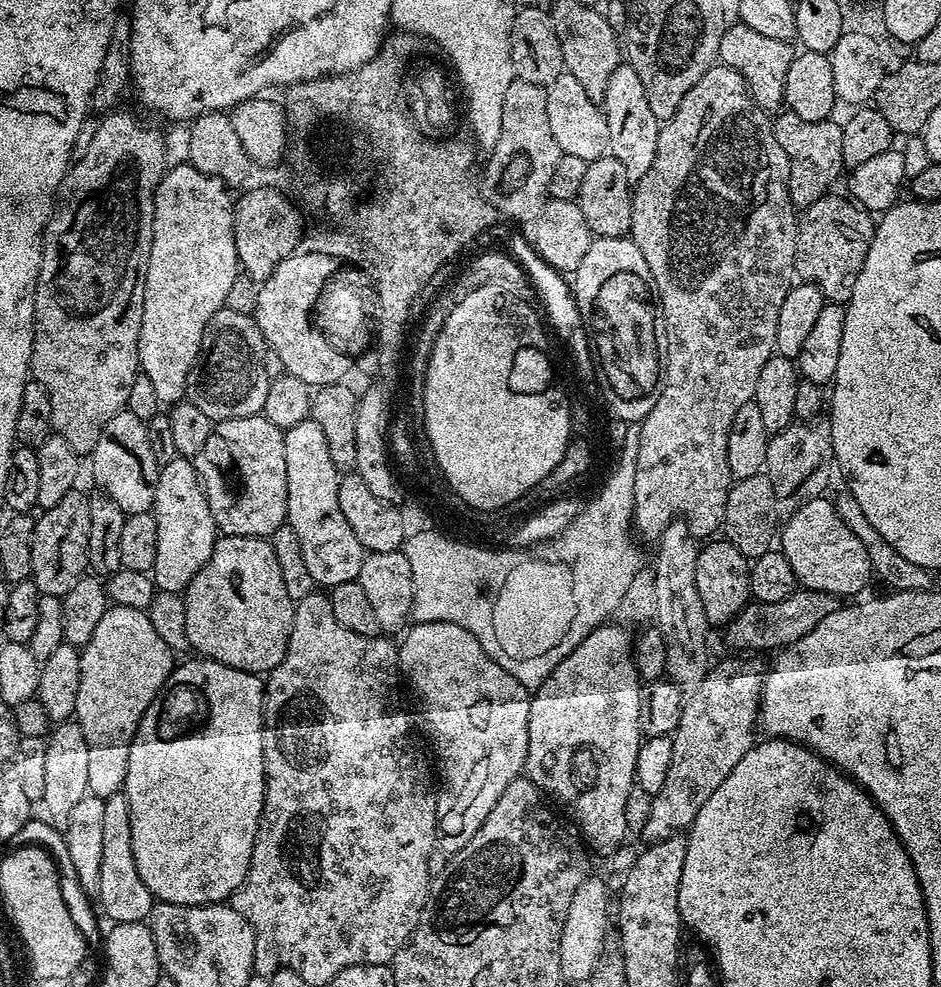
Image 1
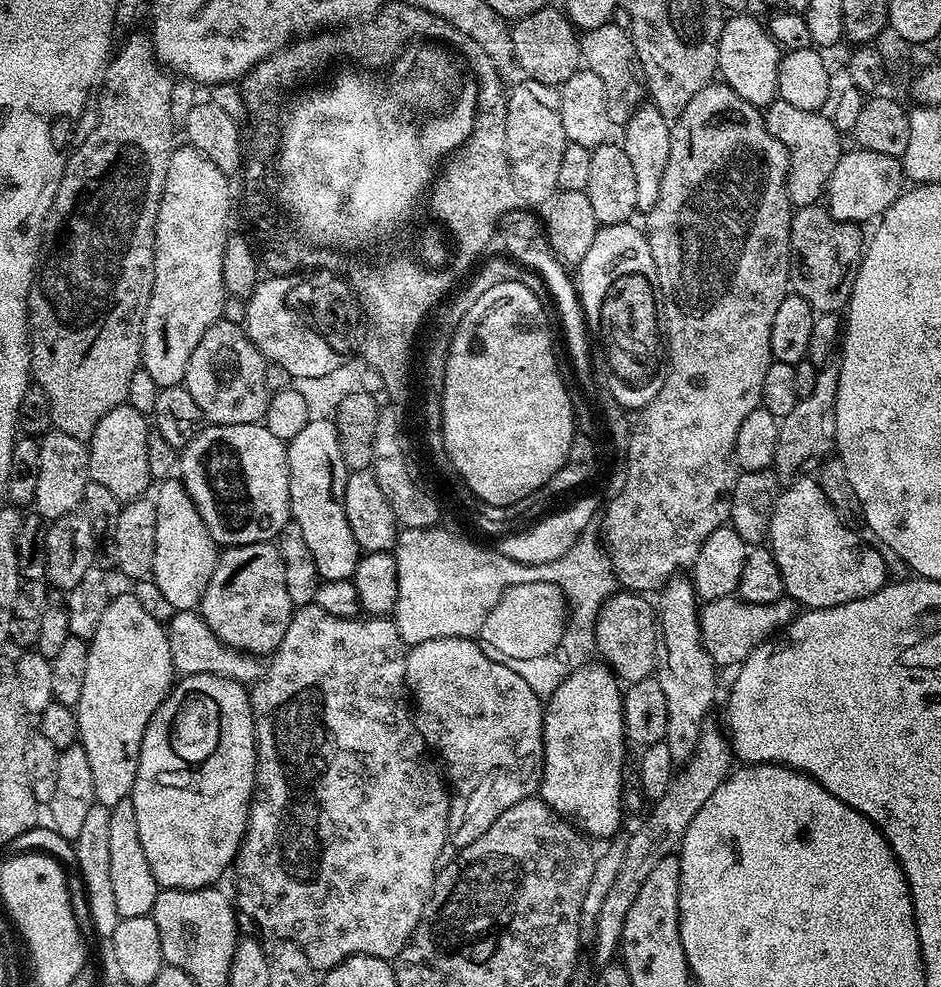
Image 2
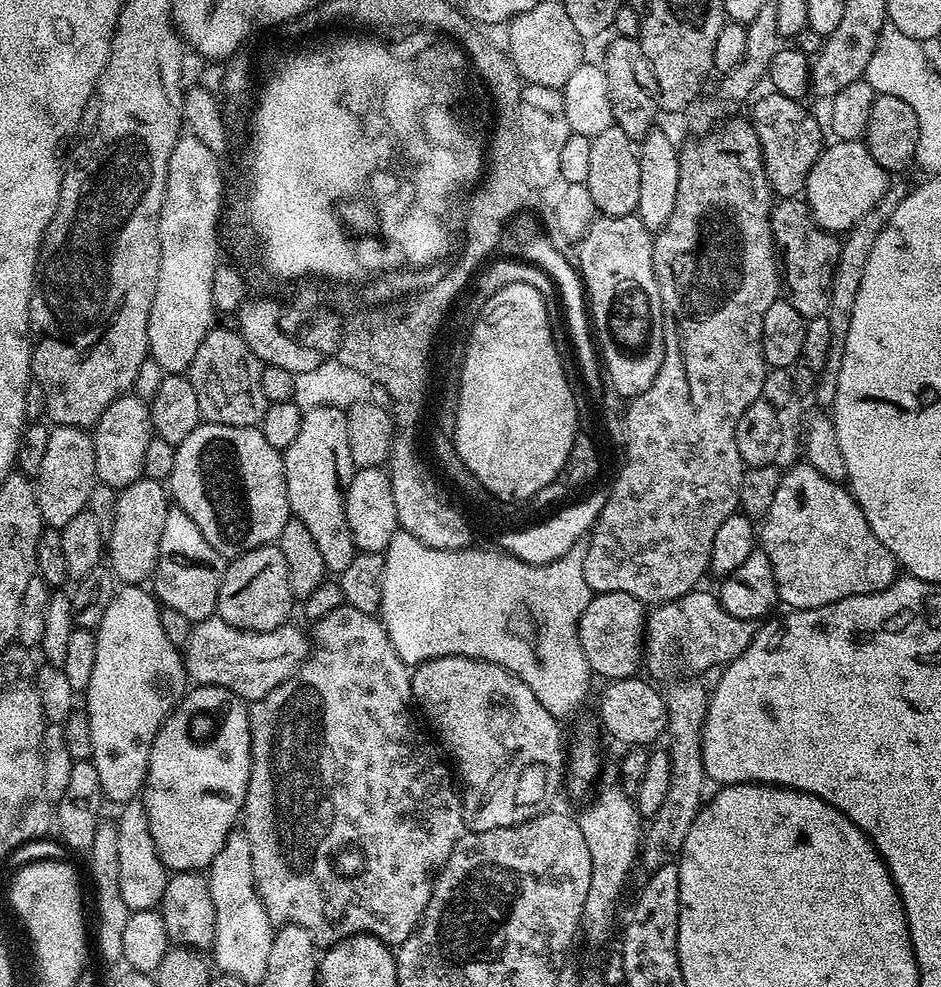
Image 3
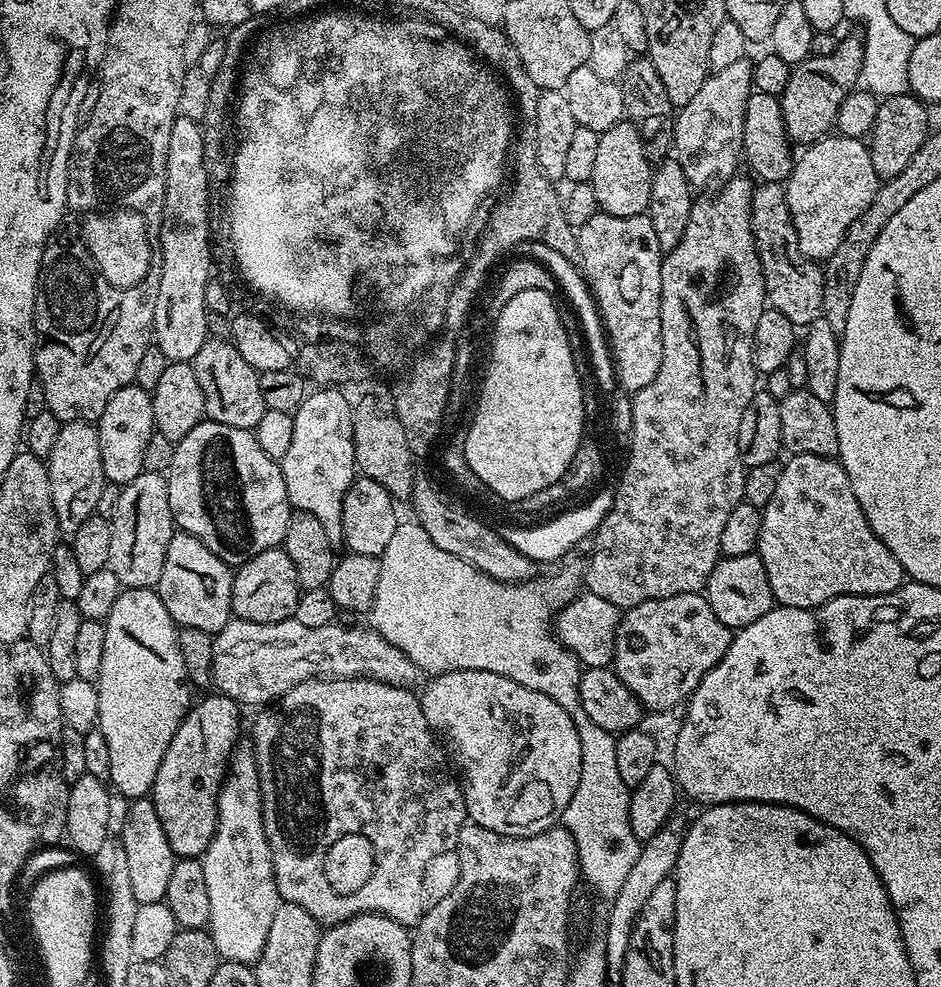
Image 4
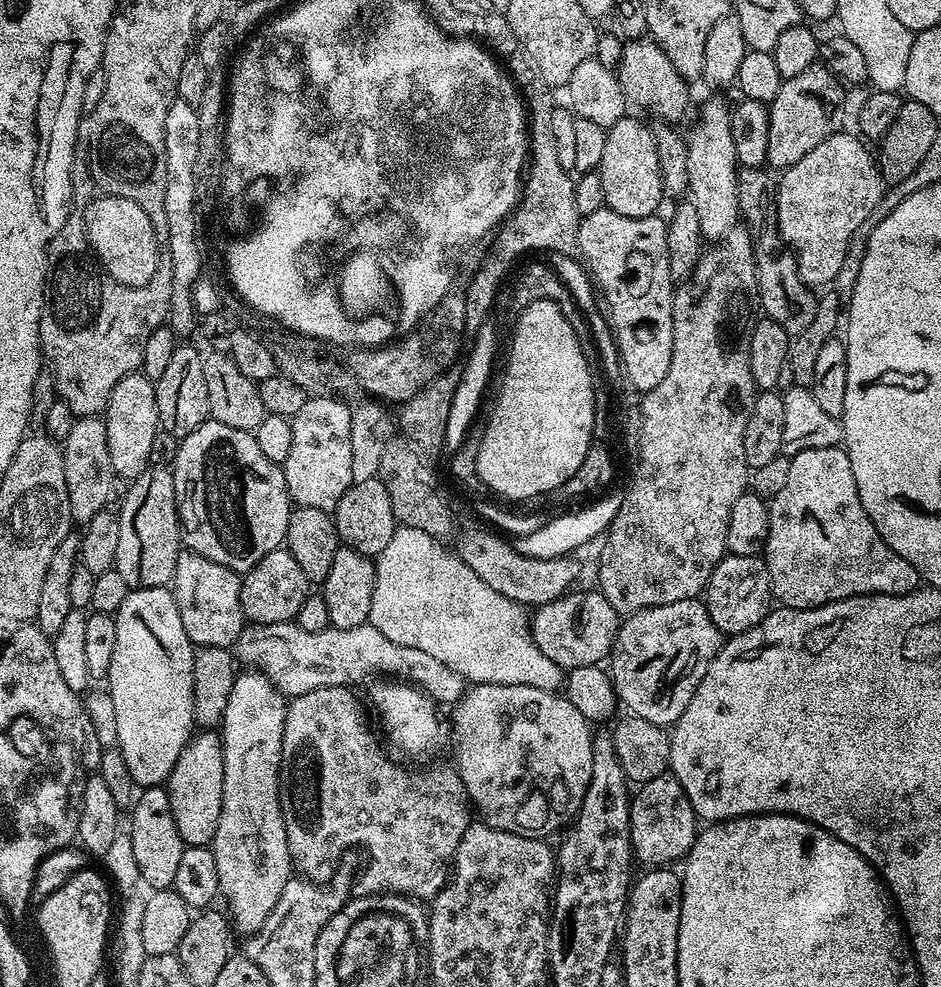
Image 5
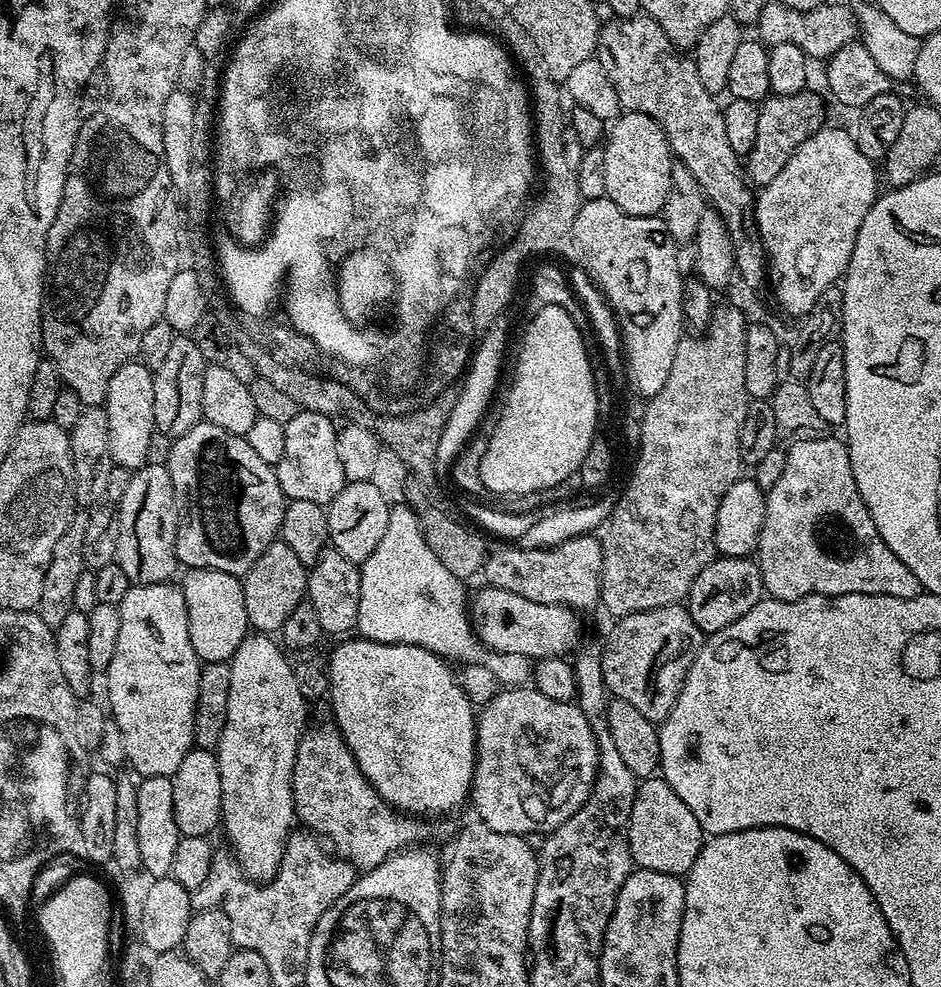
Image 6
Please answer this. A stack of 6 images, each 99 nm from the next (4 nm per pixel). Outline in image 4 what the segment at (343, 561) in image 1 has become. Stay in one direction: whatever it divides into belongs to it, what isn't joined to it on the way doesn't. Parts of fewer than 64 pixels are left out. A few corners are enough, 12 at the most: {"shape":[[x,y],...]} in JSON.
{"shape":[[309,391],[279,466],[289,504],[344,543],[354,408]]}

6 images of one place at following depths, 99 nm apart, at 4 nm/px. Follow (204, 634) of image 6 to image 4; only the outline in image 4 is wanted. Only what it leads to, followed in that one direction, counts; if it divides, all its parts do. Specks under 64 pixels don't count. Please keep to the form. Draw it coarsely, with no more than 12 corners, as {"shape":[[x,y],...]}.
{"shape":[[173,531],[154,591],[180,628],[232,614],[233,569]]}

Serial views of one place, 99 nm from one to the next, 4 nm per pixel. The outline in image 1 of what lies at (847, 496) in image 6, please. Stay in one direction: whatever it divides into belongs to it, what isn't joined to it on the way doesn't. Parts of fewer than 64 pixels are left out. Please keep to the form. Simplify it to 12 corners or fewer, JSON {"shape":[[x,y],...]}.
{"shape":[[828,498],[788,516],[778,548],[804,588],[852,598],[874,576]]}

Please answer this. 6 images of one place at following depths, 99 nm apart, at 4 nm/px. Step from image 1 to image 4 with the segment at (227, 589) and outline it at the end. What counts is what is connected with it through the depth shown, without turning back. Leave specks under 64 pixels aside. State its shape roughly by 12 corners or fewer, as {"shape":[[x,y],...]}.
{"shape":[[283,547],[235,569],[235,619],[295,617],[302,589]]}

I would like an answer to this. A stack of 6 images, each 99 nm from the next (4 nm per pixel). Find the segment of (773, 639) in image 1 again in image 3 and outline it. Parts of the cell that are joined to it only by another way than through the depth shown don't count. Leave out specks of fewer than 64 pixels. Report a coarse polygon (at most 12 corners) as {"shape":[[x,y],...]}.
{"shape":[[715,591],[647,613],[642,664],[660,681],[672,651],[696,672],[728,665],[756,637]]}

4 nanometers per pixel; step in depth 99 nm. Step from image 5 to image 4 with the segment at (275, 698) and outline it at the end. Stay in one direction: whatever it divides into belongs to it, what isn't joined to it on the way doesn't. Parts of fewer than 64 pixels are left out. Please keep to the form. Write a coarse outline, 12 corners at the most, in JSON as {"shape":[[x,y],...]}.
{"shape":[[232,753],[202,857],[224,960],[255,965],[282,901],[258,762]]}

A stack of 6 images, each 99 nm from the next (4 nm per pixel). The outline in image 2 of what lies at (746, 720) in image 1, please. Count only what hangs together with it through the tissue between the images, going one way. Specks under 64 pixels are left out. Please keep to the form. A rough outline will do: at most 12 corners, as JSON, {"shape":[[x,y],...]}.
{"shape":[[705,727],[644,824],[592,935],[599,970],[619,951],[647,875],[679,849],[694,814],[724,784],[734,753]]}

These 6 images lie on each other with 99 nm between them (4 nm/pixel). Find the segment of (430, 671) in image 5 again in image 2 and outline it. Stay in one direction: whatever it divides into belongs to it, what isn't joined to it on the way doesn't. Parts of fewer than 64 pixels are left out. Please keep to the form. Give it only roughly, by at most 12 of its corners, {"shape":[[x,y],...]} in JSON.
{"shape":[[199,611],[167,621],[177,673],[209,672],[245,686],[261,657],[219,640]]}

